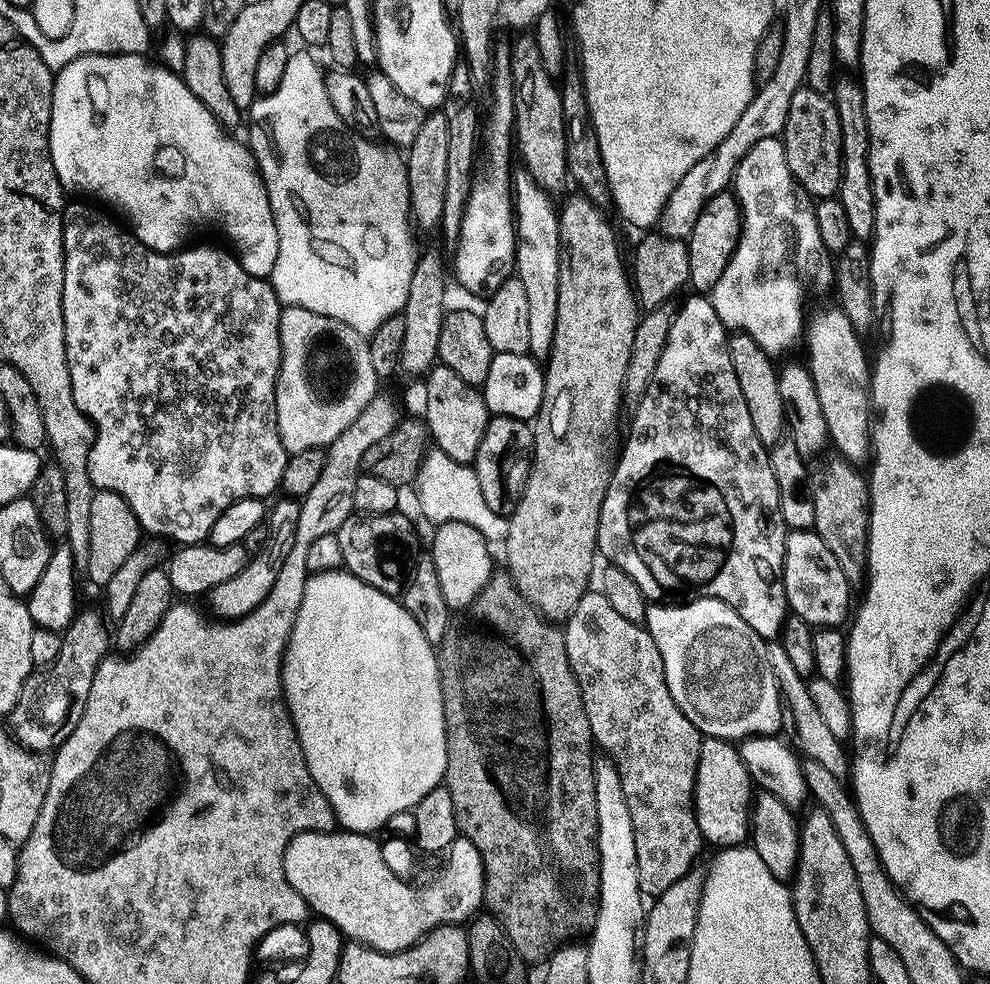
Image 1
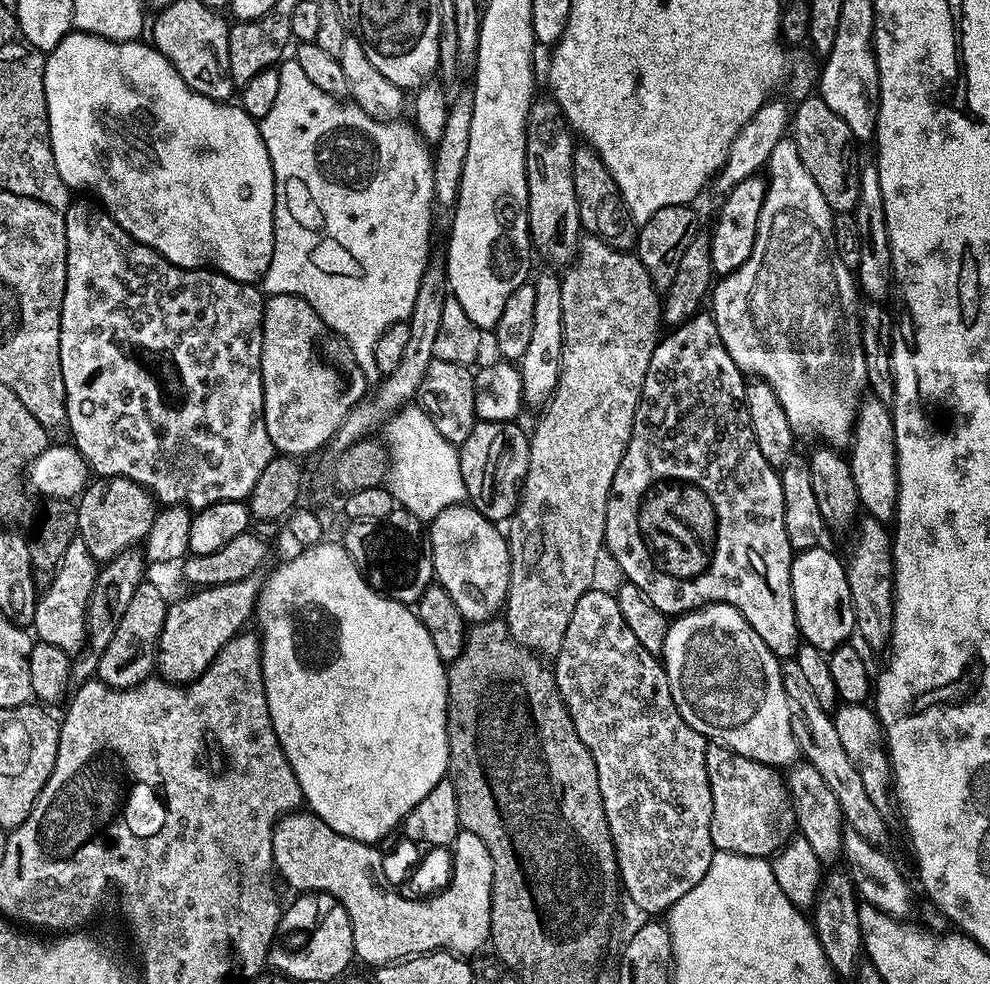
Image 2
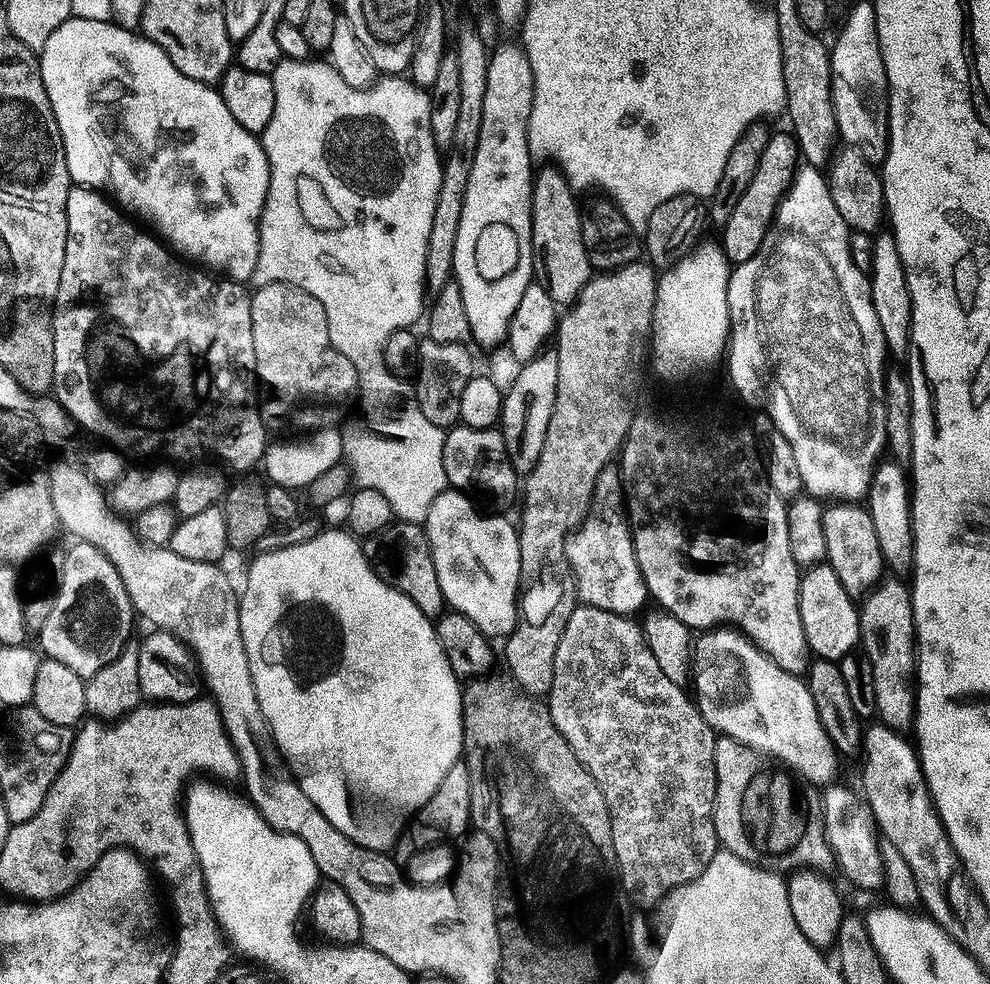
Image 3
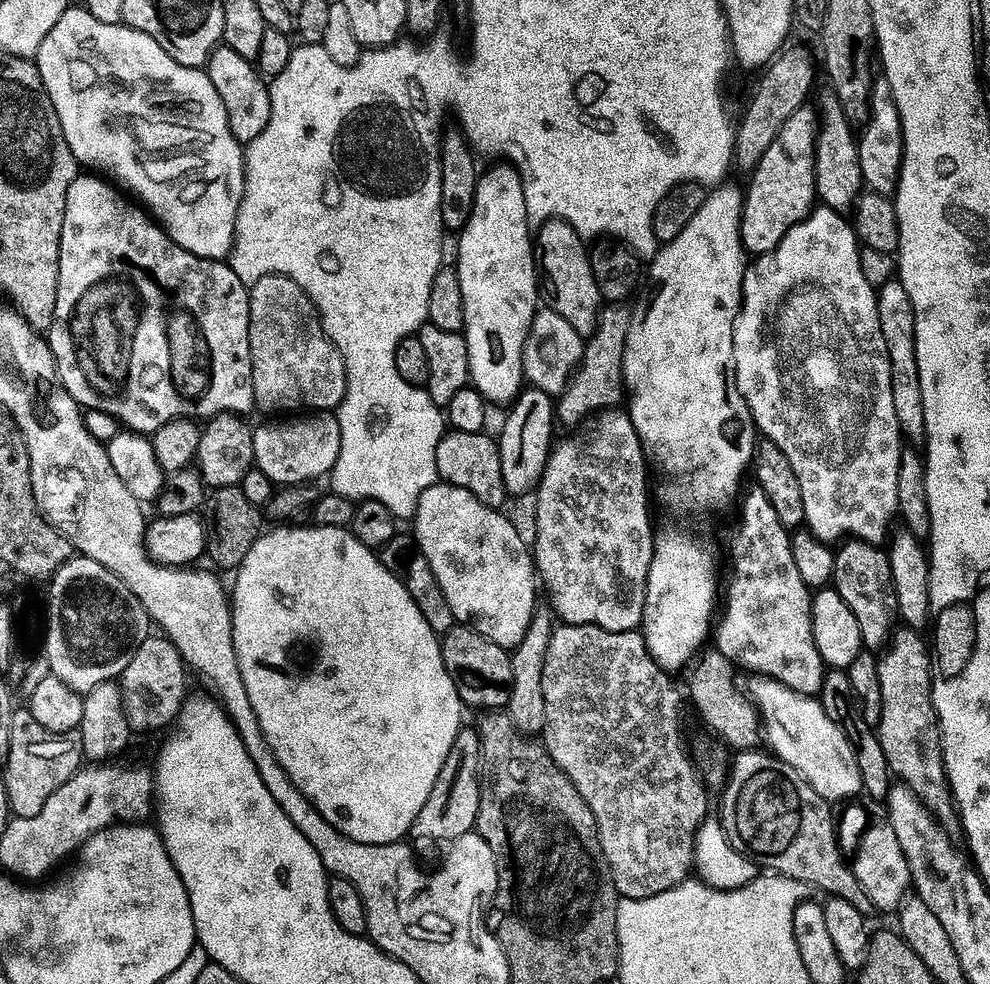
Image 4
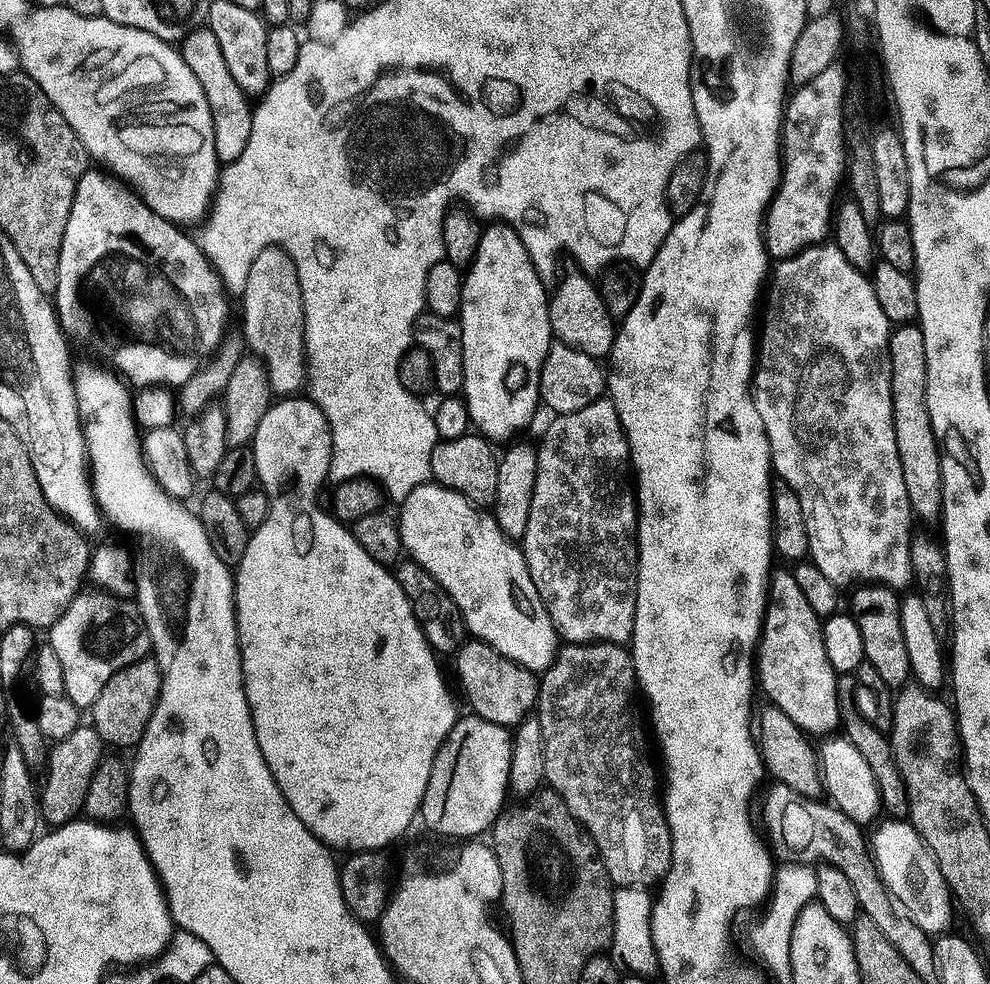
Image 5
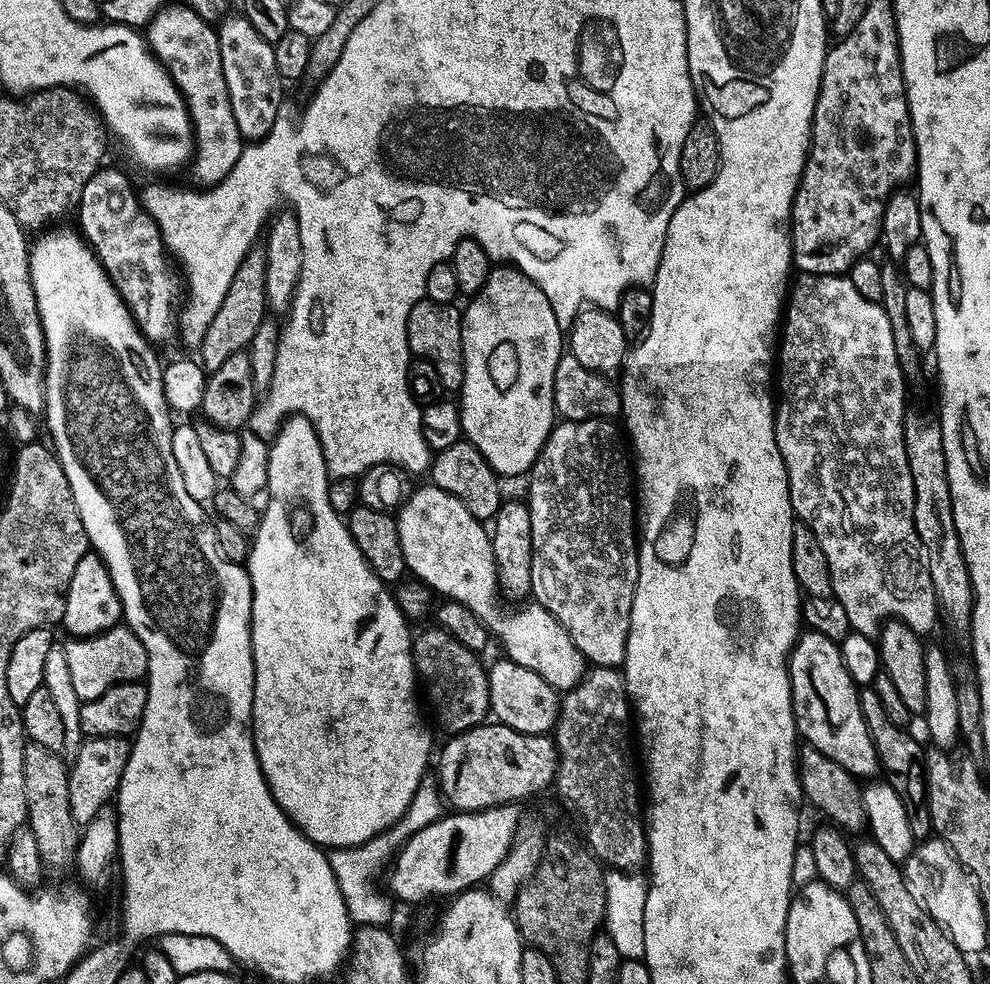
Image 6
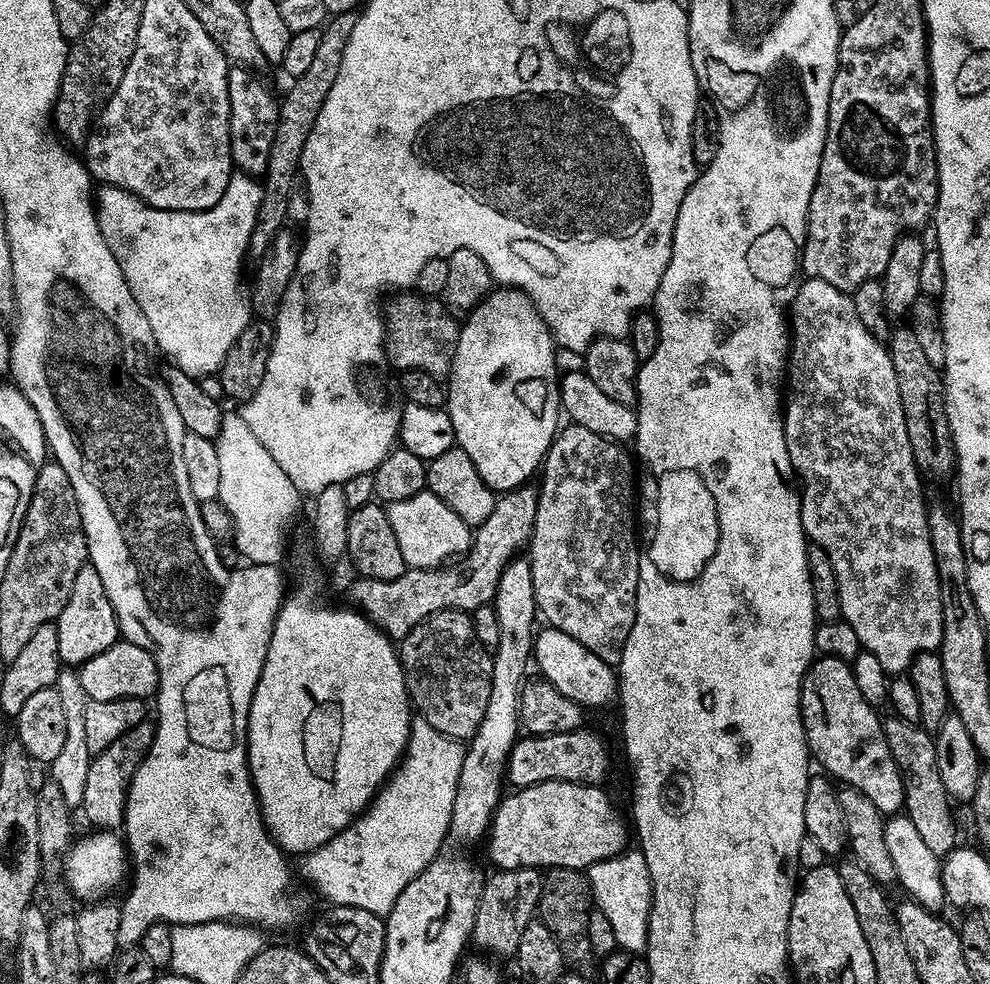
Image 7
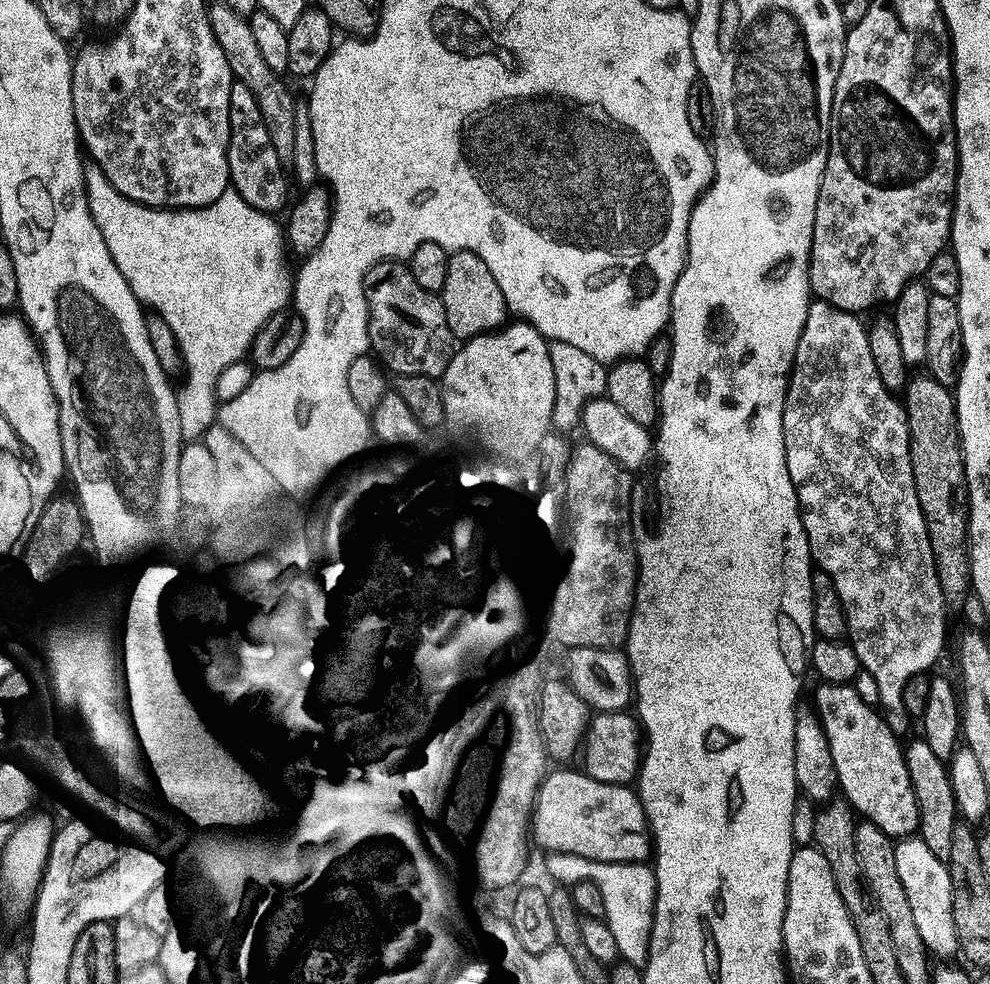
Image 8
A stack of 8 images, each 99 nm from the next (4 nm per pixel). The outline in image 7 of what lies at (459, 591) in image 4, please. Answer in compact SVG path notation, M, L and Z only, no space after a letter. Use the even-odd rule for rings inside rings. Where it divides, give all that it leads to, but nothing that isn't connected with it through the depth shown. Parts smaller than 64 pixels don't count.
M424 491L408 501L387 505L390 526L402 545L409 568L442 568L463 557L472 548L474 532L433 492ZM551 626L545 629L534 640L534 664L540 667L539 675L585 710L615 705L620 695L617 669L591 653L586 646L574 642L570 634L562 634Z

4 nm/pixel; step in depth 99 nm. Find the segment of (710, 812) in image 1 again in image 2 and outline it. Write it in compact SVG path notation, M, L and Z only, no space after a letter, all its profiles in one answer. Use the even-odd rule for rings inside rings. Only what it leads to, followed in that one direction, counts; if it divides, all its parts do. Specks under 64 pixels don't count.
M723 746L709 747L708 773L710 790L714 794L712 837L717 852L775 857L790 839L788 827L792 828L796 824L796 814L785 777L767 764L739 756Z

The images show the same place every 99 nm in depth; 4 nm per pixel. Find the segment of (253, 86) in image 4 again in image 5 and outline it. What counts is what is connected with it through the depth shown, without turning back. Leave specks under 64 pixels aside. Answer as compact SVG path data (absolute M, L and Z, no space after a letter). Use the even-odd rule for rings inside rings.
M210 30L204 32L189 31L187 40L182 44L182 55L186 66L198 78L211 104L212 117L216 126L216 149L221 163L230 166L242 158L246 146L252 137L253 105L248 105L249 93L234 82L234 74L230 74L230 66L226 66L226 58L222 55L222 46L218 46L218 38Z

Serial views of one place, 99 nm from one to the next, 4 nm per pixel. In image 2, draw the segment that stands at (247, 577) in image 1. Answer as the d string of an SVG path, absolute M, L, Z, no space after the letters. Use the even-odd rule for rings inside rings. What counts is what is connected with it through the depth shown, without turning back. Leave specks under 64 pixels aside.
M257 574L245 581L217 588L197 591L193 600L180 600L171 605L162 630L160 646L156 651L155 667L169 684L193 684L217 660L222 649L241 635L248 623L253 623L256 607L260 604L260 592L264 589L265 577Z

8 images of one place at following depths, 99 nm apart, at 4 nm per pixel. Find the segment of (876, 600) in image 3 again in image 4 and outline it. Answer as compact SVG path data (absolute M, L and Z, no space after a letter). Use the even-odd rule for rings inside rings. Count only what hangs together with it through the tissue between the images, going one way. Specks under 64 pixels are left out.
M900 626L893 631L887 648L879 657L880 665L876 668L876 680L880 683L880 728L878 735L882 742L882 750L886 750L886 762L890 762L893 777L900 776L903 783L932 811L933 816L952 830L958 824L958 809L952 799L952 787L948 784L948 775L944 765L944 747L940 737L940 719L936 717L932 701L932 669L934 656L924 645L922 636L911 628Z

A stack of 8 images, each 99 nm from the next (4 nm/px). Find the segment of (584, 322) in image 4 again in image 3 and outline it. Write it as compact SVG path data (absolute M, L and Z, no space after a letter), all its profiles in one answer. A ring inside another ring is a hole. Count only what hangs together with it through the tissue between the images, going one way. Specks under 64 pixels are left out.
M546 166L535 175L532 185L532 254L542 262L538 276L545 290L558 306L571 306L586 290L594 269L582 242L582 204L568 185L564 173L556 166Z

